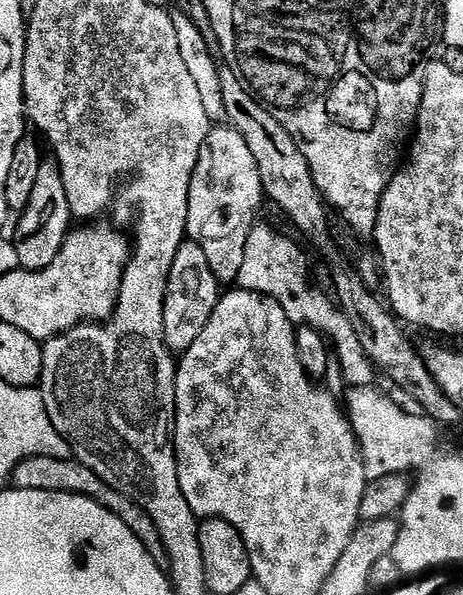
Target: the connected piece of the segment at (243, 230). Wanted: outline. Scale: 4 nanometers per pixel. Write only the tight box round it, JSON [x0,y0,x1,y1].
[185,125,263,285]

